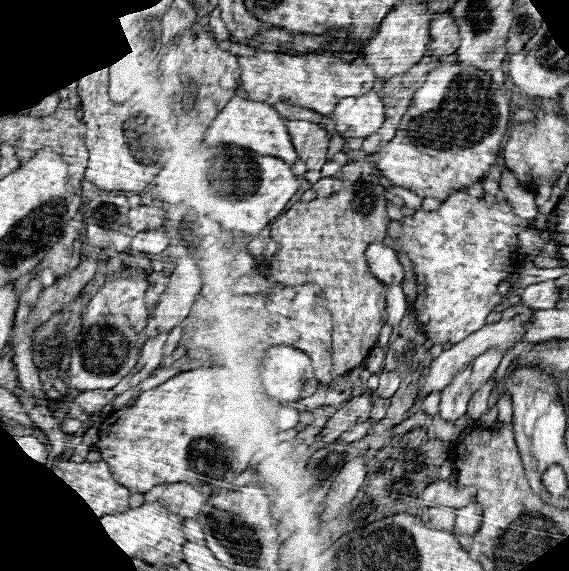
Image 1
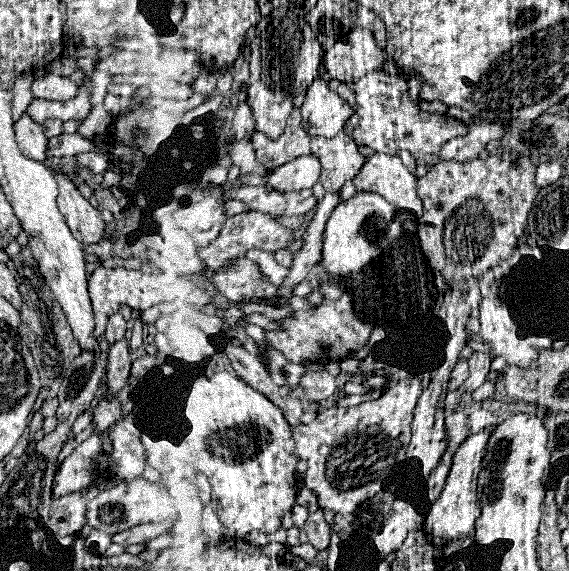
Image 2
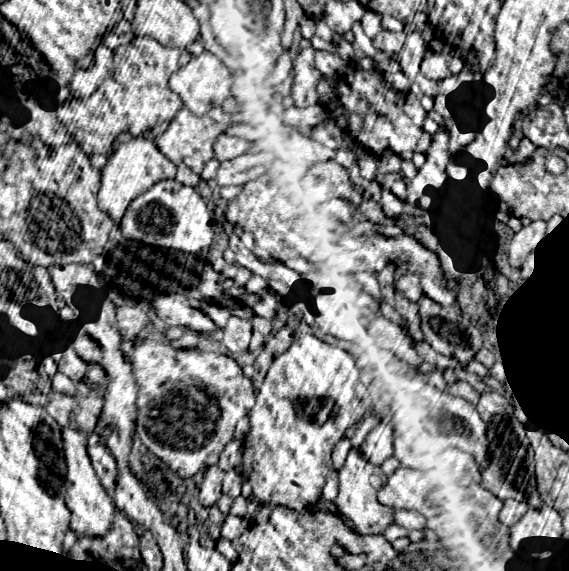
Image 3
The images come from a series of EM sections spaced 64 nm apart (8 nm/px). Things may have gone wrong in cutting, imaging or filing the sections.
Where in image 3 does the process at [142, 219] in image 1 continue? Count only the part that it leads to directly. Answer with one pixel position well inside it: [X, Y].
[86, 348]

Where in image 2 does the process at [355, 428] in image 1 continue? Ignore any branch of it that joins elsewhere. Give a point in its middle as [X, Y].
[116, 328]

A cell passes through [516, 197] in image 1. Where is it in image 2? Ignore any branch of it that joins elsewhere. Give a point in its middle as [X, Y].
[181, 65]

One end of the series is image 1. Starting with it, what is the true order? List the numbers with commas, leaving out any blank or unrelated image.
1, 3, 2

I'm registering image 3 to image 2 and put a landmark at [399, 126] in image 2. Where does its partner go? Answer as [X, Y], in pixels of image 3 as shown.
[121, 103]

